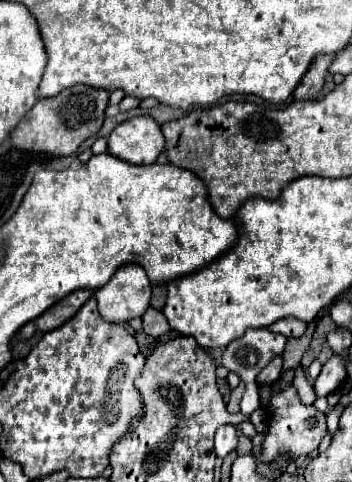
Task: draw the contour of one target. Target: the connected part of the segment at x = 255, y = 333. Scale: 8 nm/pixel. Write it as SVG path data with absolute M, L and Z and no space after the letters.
M259 328L245 332L243 338L233 340L223 352L223 366L239 374L247 384L245 396L241 400L243 414L251 414L255 408L259 408L255 378L275 356L281 356L285 352L285 346L287 338L283 334Z

